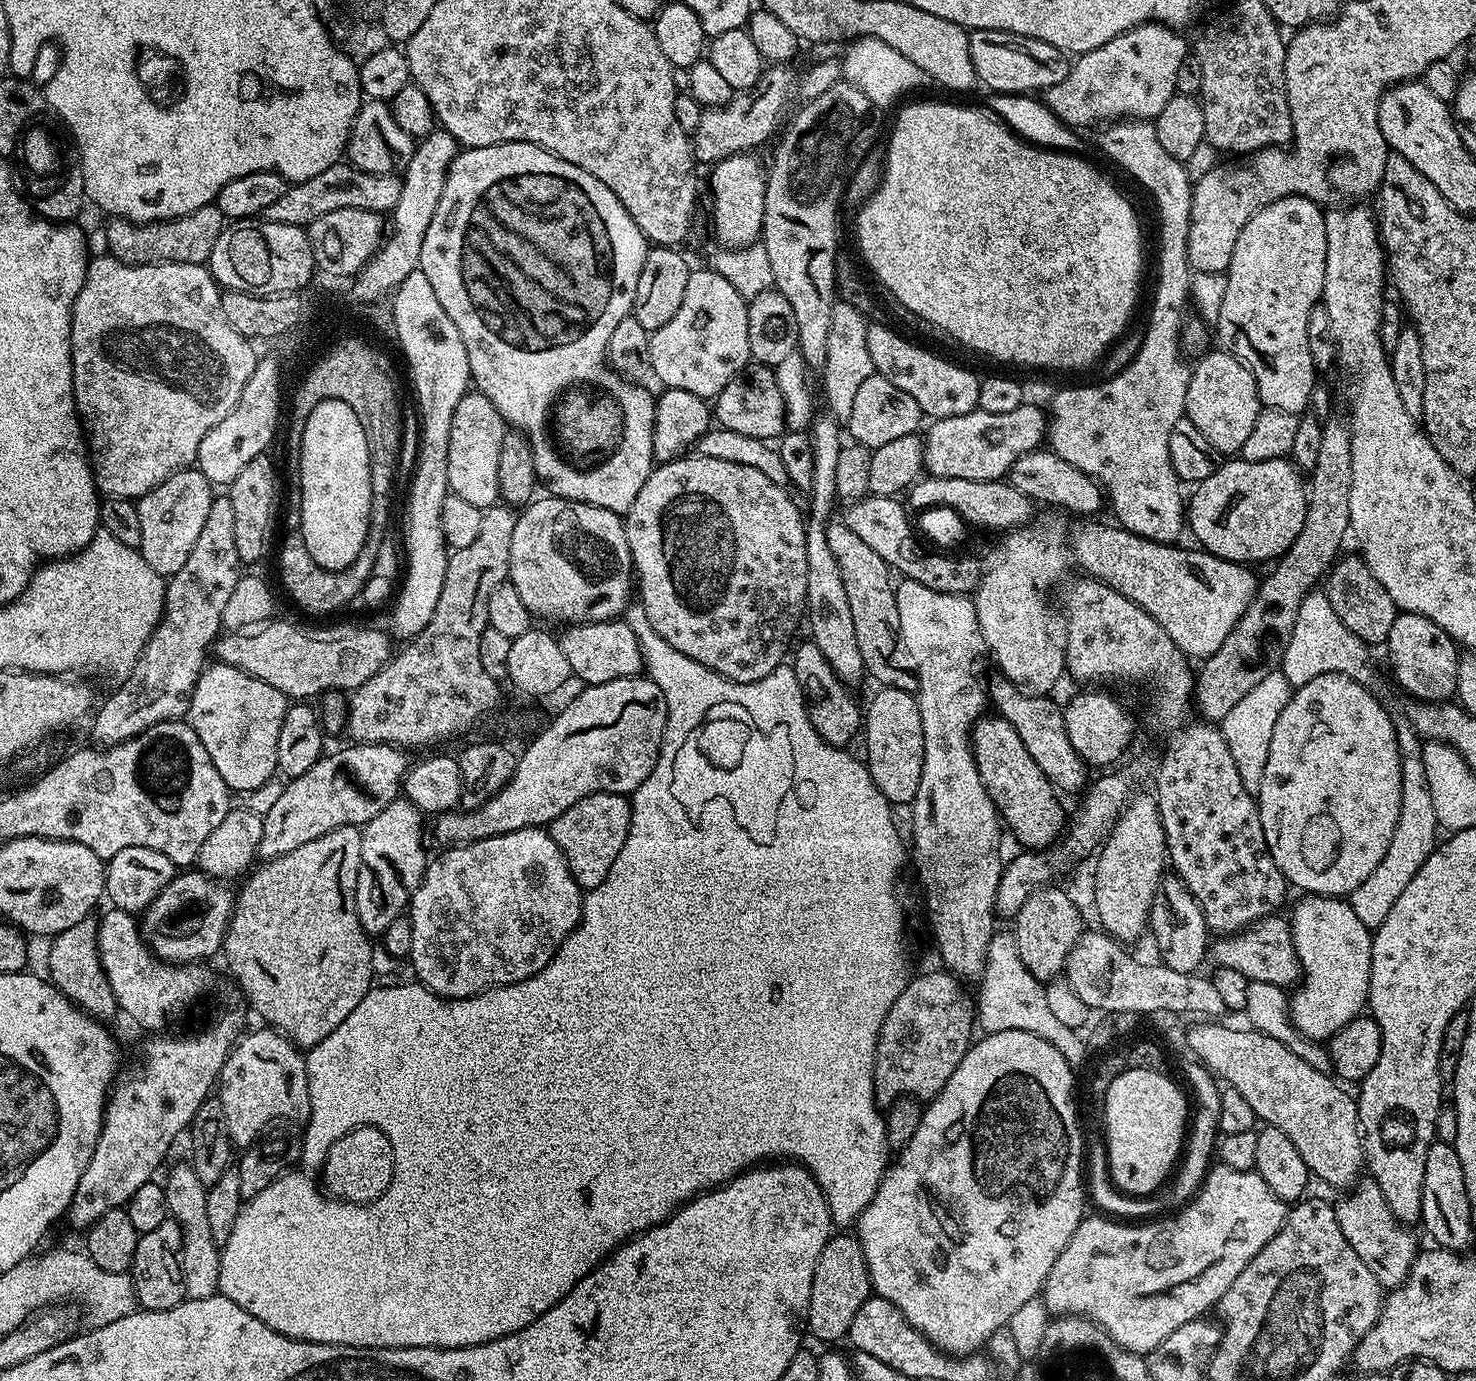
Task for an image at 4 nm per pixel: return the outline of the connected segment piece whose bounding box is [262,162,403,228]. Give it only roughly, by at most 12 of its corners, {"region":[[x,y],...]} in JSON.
{"region":[[341,162],[295,181],[263,219],[304,228],[334,210],[391,213],[399,175]]}

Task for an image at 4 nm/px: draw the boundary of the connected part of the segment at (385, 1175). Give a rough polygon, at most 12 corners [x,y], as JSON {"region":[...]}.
{"region":[[376,1127],[348,1131],[330,1146],[320,1174],[345,1203],[389,1188],[390,1140]]}

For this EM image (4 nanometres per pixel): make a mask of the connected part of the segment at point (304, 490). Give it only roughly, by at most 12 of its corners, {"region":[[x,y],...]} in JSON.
{"region":[[341,400],[298,435],[300,537],[340,572],[370,526],[370,450]]}

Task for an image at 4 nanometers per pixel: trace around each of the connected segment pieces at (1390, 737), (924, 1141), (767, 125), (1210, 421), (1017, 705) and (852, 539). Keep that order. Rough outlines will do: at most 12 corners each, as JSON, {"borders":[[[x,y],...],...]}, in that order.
{"borders":[[[1293,691],[1258,793],[1301,893],[1347,897],[1402,806],[1393,713]],[[981,1035],[884,1171],[872,1291],[979,1353],[1085,1219],[1073,1068]],[[765,67],[690,136],[701,165],[751,153],[781,127],[798,76]],[[1227,350],[1191,365],[1184,416],[1239,454],[1262,407],[1254,374]],[[999,674],[991,707],[1061,793],[1089,783],[1064,708]],[[843,521],[827,526],[865,673],[919,689],[891,569]]]}

